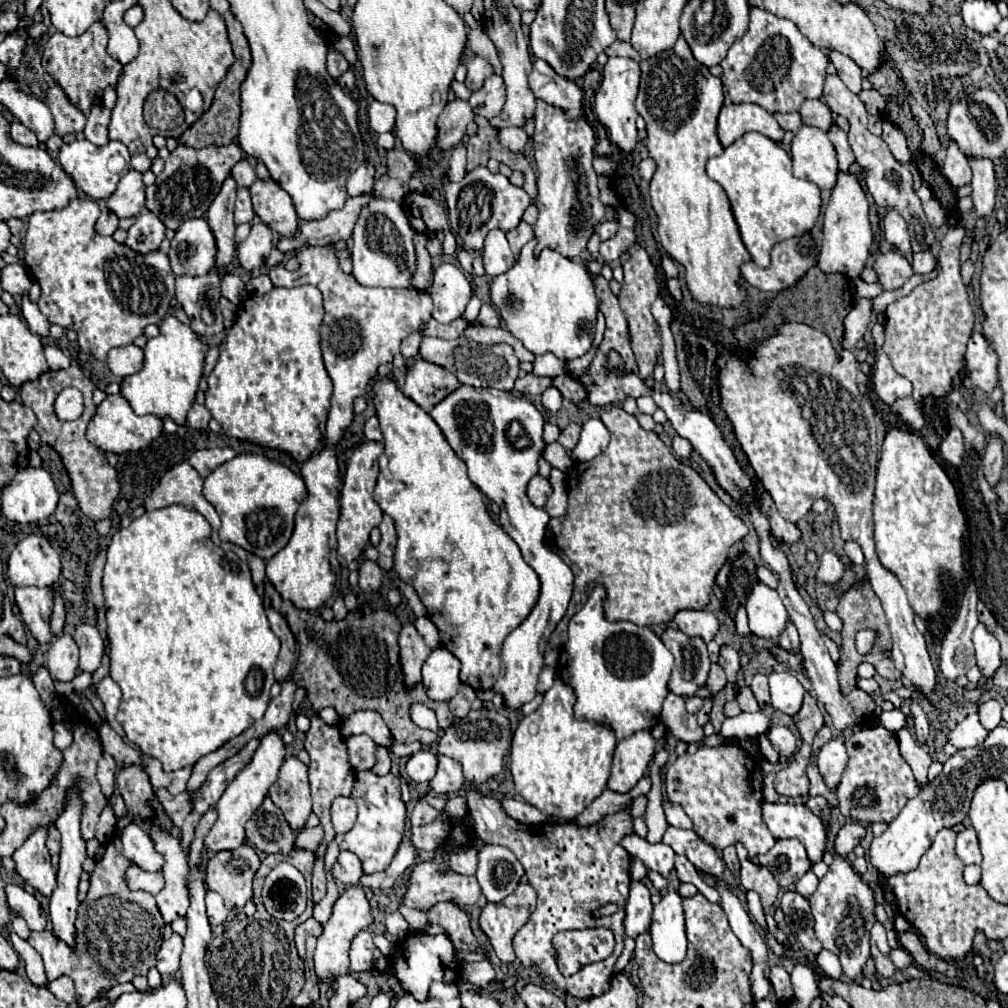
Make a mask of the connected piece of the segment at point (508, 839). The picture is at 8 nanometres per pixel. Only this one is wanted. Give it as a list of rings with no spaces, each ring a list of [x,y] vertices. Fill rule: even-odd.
[[[473,787],[467,789],[467,805],[475,821],[475,833],[481,837],[481,841],[511,849],[515,857],[523,863],[529,885],[537,893],[537,909],[531,913],[529,921],[513,937],[513,949],[521,965],[529,965],[549,985],[577,999],[593,999],[609,991],[613,965],[623,951],[623,939],[625,939],[623,917],[625,917],[625,903],[627,903],[629,885],[631,885],[631,879],[629,879],[631,857],[627,849],[617,845],[617,841],[633,833],[631,803],[627,803],[623,811],[605,815],[601,821],[589,827],[581,827],[573,821],[569,823],[545,821],[537,825],[523,825],[511,819],[503,811],[499,799],[485,797]],[[609,901],[617,903],[619,911],[611,917],[593,917],[593,911]],[[587,927],[613,929],[615,939],[617,939],[613,955],[607,957],[607,961],[581,967],[569,979],[559,979],[557,953],[553,949],[555,933],[565,931],[565,929],[587,929]]]

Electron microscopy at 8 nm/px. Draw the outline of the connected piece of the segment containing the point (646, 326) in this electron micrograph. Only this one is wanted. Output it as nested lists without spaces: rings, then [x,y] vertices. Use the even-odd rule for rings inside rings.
[[[635,243],[627,249],[627,253],[631,257],[627,261],[623,261],[625,279],[623,279],[623,287],[619,293],[619,305],[627,317],[627,323],[629,323],[629,337],[631,337],[629,343],[631,343],[631,349],[635,353],[635,361],[639,365],[639,377],[647,379],[653,375],[653,369],[657,365],[657,357],[661,355],[661,331],[659,331],[657,321],[651,315],[651,303],[659,295],[659,285],[657,285],[655,267],[653,267],[647,251]]]

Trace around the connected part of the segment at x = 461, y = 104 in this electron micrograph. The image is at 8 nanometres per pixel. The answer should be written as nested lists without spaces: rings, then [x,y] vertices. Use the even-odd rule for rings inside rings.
[[[455,99],[445,105],[443,113],[437,119],[437,141],[439,151],[449,151],[465,139],[465,127],[475,119],[471,105],[467,101]]]

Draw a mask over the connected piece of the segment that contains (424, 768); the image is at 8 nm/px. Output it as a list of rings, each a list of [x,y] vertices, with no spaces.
[[[421,749],[405,761],[405,777],[415,783],[427,783],[435,777],[437,753],[431,749]]]

